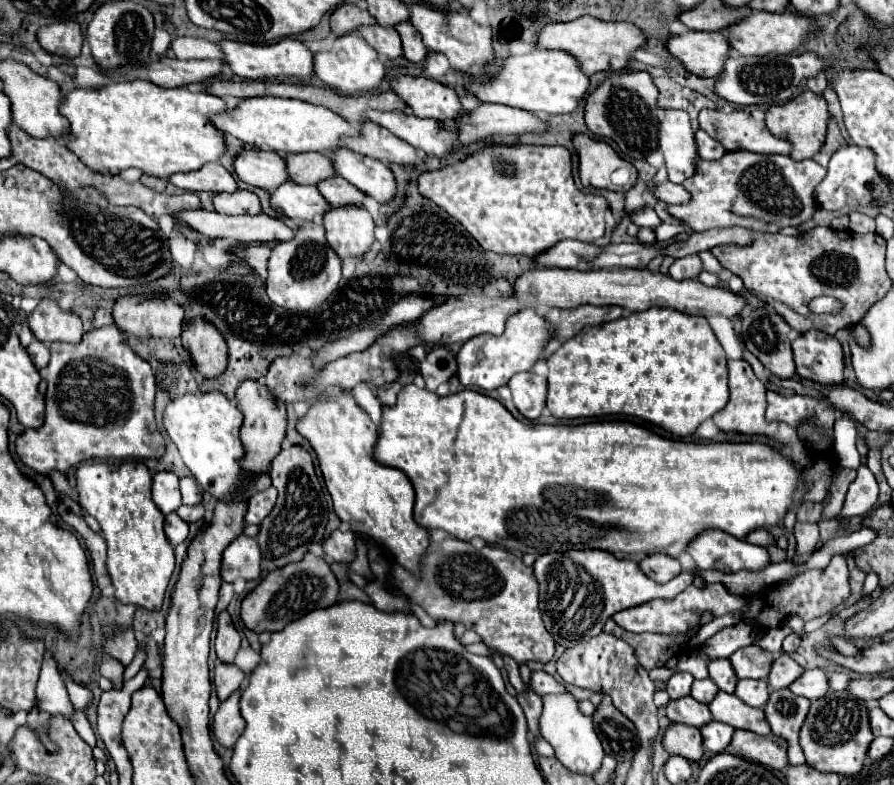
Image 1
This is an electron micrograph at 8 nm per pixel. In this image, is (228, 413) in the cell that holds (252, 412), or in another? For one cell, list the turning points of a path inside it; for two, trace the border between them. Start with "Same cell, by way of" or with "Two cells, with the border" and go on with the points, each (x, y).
Two cells, with the border (233, 401), (239, 408), (239, 411), (243, 412), (240, 440), (246, 449), (246, 456), (243, 457), (241, 462), (242, 467)

